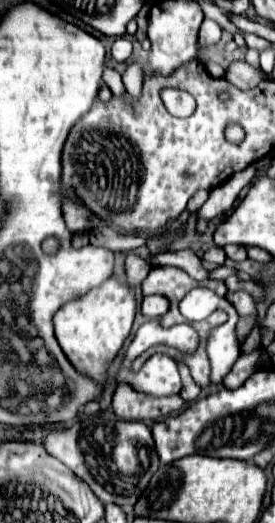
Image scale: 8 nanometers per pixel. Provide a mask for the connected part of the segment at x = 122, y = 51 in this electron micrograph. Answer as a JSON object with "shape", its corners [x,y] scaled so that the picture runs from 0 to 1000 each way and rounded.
{"shape":[[[429,71],[407,86],[407,109],[422,117],[458,117],[473,109],[473,101],[480,101],[480,82],[451,71]]]}

